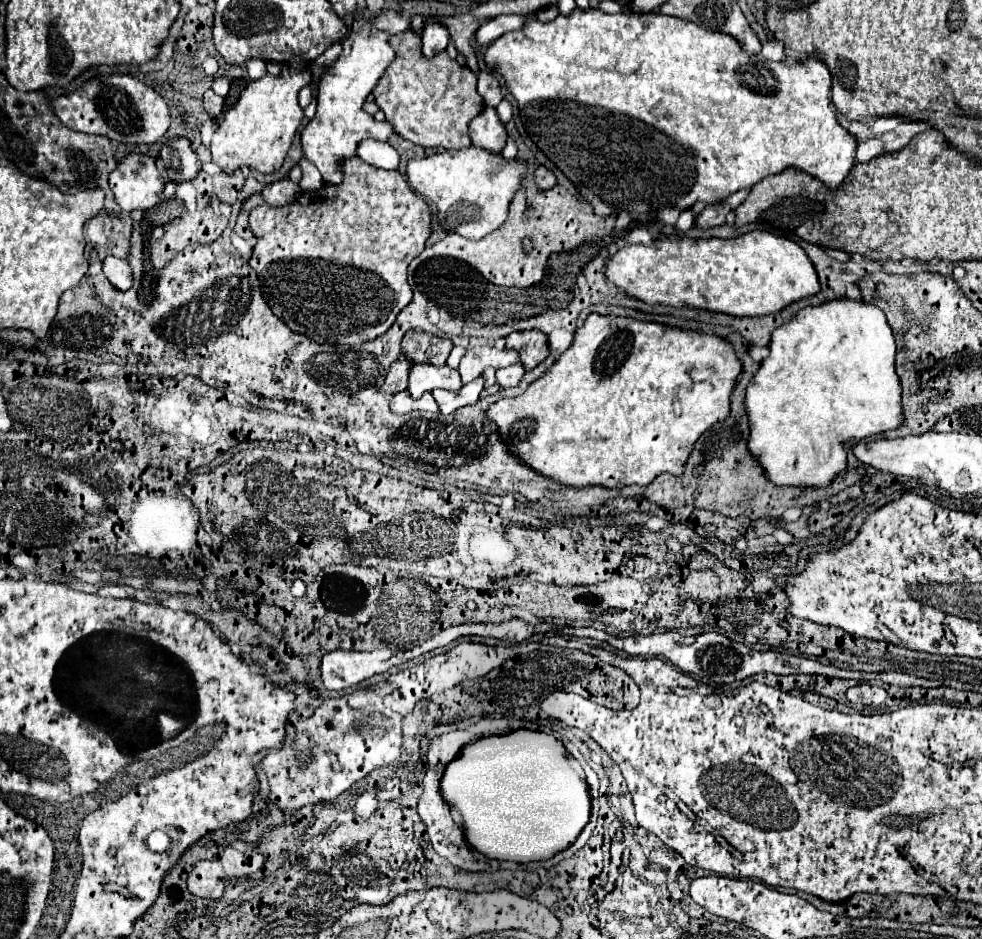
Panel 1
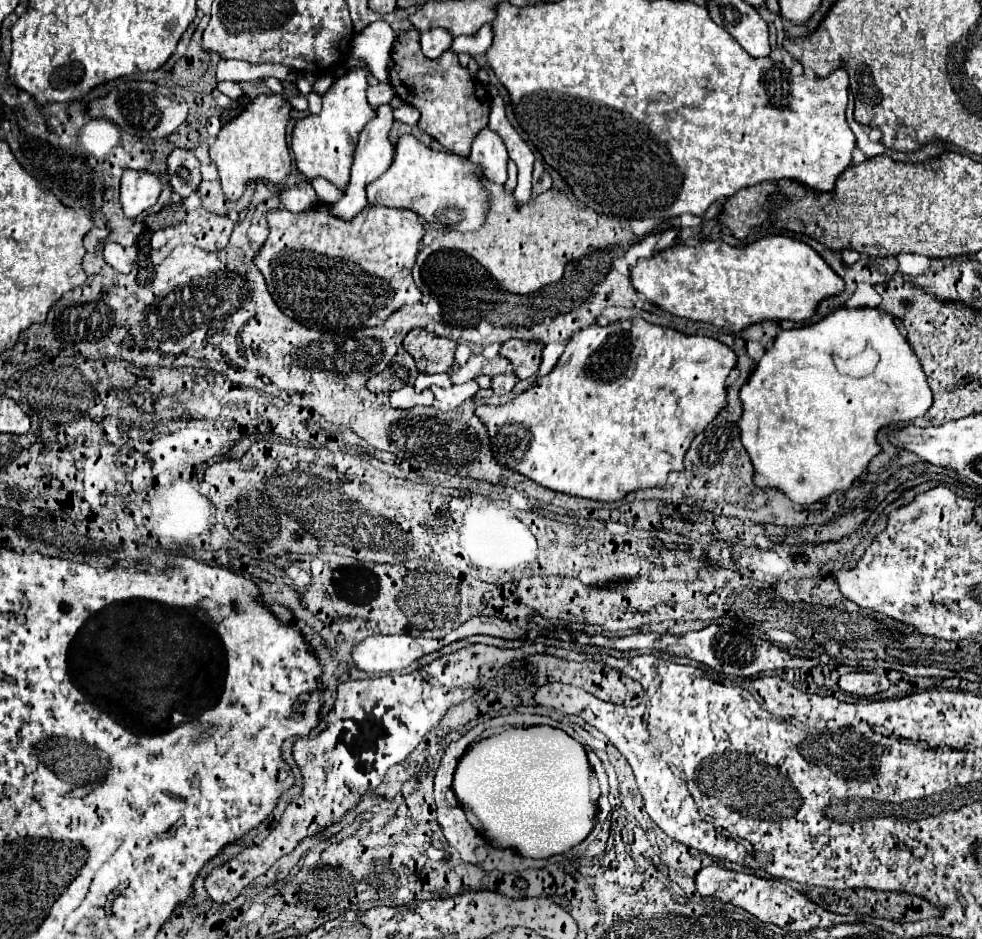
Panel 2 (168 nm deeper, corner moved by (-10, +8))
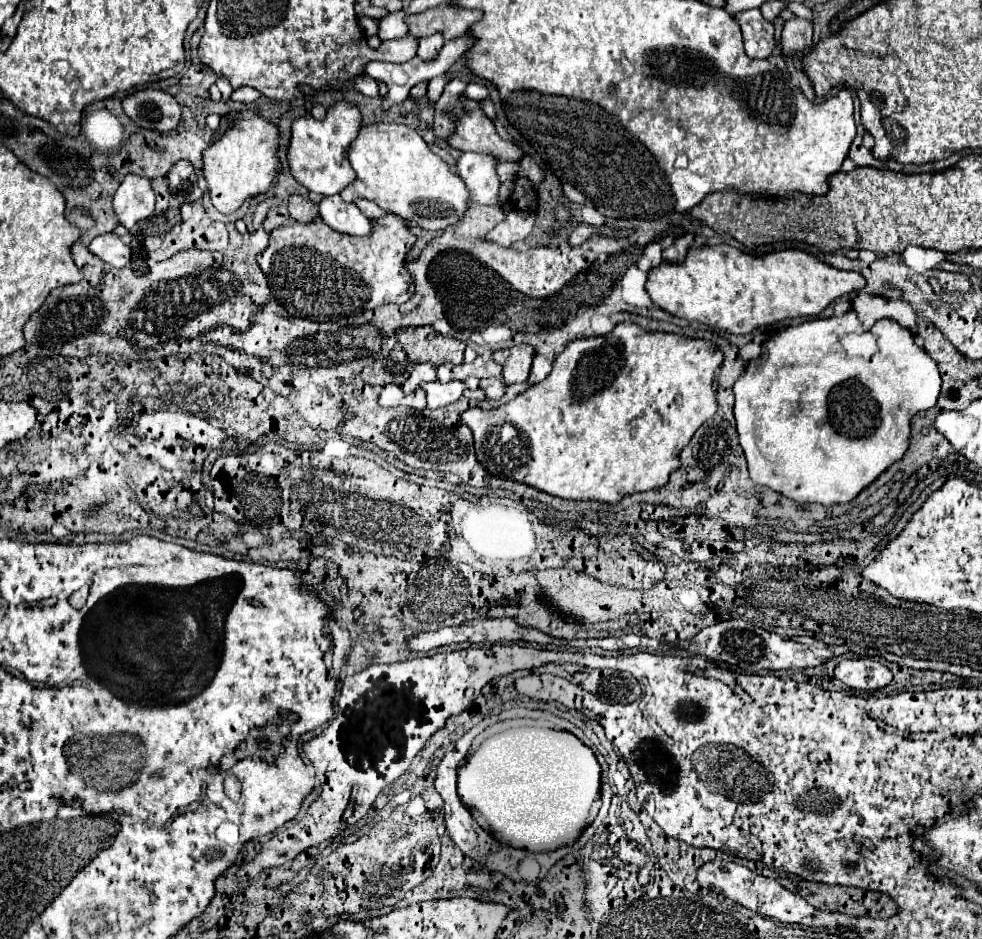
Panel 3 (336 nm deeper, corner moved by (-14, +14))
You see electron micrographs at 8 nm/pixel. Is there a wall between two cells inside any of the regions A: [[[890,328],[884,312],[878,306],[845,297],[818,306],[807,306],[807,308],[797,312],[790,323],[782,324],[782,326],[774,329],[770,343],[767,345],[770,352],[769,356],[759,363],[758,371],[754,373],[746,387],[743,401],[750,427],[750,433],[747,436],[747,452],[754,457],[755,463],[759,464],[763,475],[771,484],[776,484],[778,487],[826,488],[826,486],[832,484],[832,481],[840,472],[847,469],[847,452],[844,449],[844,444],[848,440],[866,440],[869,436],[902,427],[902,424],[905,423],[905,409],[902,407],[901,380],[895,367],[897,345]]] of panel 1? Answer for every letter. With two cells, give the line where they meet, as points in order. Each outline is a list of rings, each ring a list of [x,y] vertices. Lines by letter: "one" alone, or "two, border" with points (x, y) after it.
A: one

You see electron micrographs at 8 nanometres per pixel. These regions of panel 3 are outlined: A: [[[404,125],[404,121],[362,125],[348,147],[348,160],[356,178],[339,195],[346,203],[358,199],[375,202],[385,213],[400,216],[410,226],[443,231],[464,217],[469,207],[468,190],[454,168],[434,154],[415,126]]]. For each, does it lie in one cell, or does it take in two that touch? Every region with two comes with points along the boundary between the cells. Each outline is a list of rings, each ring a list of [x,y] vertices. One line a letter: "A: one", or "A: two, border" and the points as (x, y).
A: one

